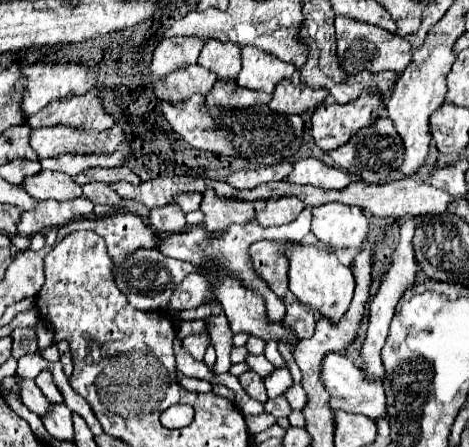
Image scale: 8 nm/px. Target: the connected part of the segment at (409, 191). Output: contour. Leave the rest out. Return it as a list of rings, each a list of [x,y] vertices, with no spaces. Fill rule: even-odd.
[[[413,175],[409,179],[379,183],[379,185],[357,181],[343,191],[329,191],[329,189],[319,189],[319,187],[311,187],[311,185],[293,185],[289,181],[275,181],[269,185],[261,185],[259,189],[247,191],[245,199],[279,199],[279,197],[287,197],[287,195],[295,195],[309,207],[319,207],[329,201],[339,201],[341,205],[355,205],[363,213],[371,213],[375,217],[391,217],[391,219],[399,219],[399,217],[407,217],[407,215],[409,217],[439,215],[439,213],[445,213],[449,209],[449,205],[453,203],[453,197],[449,197],[449,193],[435,189],[431,183],[423,181],[419,175]]]

